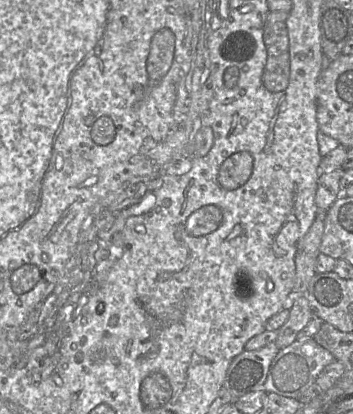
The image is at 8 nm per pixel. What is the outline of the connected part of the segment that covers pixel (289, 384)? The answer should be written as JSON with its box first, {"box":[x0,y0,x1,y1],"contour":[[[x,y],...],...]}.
{"box":[263,336,334,398],"contour":[[[300,336],[290,345],[279,349],[273,358],[263,390],[281,396],[296,398],[312,386],[325,366],[334,361],[334,356],[312,337]]]}

